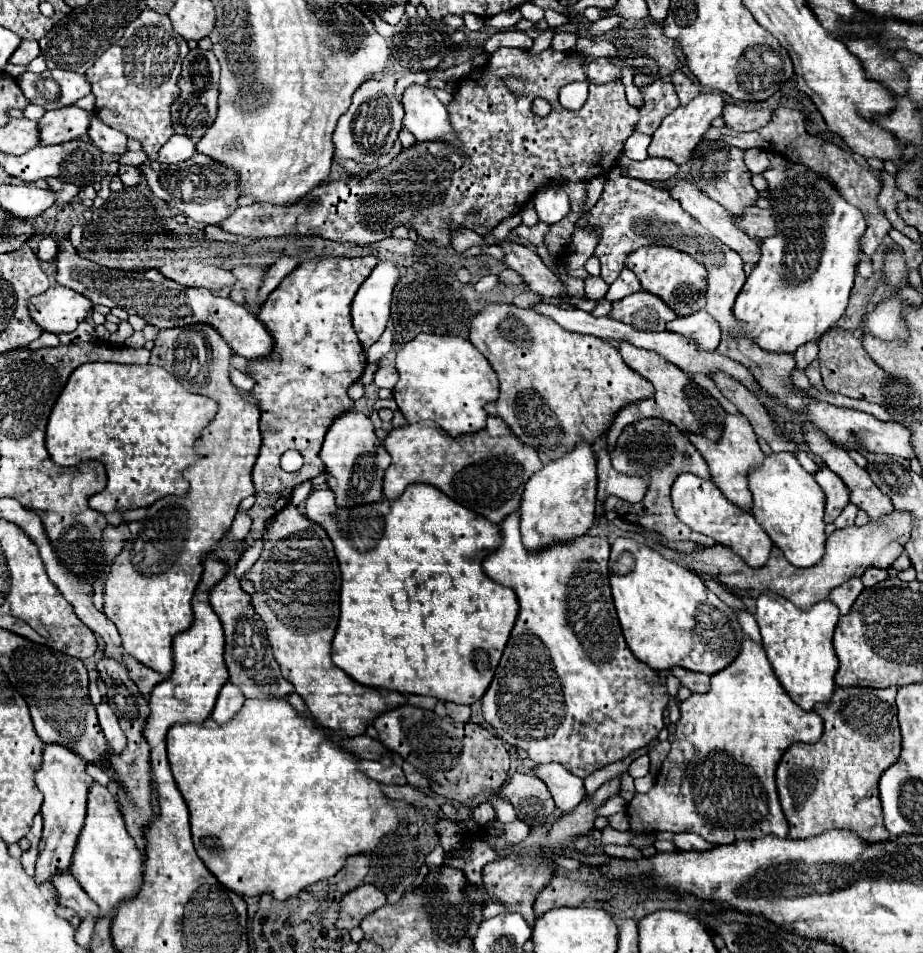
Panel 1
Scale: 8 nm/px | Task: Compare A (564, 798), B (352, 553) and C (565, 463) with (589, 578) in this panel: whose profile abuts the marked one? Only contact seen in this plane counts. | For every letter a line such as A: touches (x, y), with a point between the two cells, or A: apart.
A: touches (563, 767)
B: touches (517, 603)
C: touches (544, 545)

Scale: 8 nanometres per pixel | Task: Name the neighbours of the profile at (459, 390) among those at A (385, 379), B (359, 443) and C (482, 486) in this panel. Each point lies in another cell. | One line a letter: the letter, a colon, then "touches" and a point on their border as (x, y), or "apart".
A: touches (398, 377)
B: apart
C: touches (445, 430)

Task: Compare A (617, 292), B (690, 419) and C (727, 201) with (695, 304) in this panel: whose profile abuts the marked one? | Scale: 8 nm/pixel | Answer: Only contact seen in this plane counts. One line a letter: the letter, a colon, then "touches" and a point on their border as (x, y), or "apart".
A: touches (635, 275)
B: apart
C: apart

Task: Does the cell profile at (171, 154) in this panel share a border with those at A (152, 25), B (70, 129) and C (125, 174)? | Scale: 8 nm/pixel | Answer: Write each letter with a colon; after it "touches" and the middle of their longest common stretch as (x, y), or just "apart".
A: touches (161, 147)
B: apart
C: apart

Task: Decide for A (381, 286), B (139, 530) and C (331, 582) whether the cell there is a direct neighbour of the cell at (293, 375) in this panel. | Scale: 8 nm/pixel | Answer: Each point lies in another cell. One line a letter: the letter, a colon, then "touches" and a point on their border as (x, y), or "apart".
A: touches (351, 306)
B: touches (261, 442)
C: touches (282, 509)

